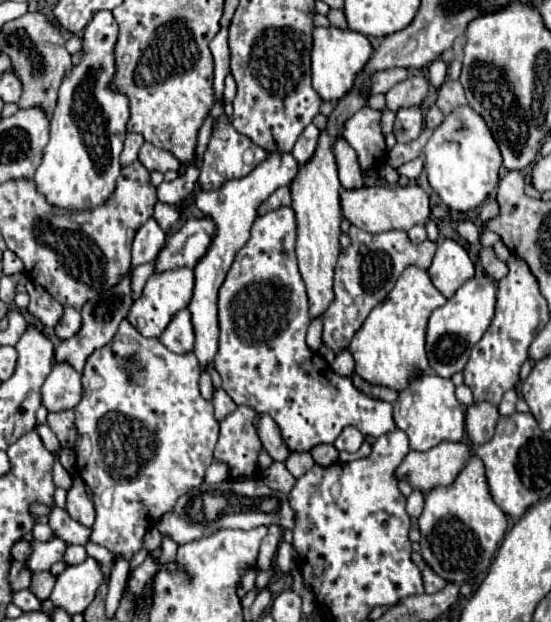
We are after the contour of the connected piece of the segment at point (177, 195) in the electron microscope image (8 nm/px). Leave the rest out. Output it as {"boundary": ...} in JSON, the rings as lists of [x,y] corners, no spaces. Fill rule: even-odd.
{"boundary":[[[194,154],[194,160],[192,162],[188,162],[184,168],[182,168],[182,172],[180,172],[180,176],[176,178],[176,180],[172,180],[172,182],[162,182],[160,186],[158,186],[158,200],[160,202],[166,202],[166,204],[172,204],[172,206],[180,206],[190,194],[192,194],[192,190],[194,190],[194,184],[196,184],[196,178],[198,178],[198,174],[200,174],[200,170],[198,170],[198,166],[196,166],[196,154]]]}

